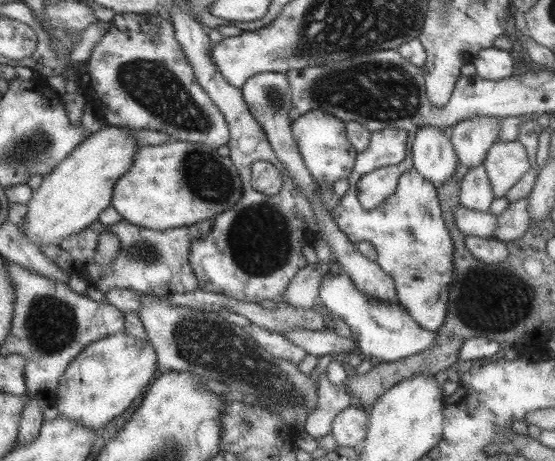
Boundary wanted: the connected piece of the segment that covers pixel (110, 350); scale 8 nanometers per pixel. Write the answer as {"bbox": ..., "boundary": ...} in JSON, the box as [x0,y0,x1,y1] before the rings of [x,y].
{"bbox":[54,333,157,430],"boundary":[[[129,333],[107,335],[89,343],[64,371],[54,404],[60,415],[85,425],[87,429],[103,430],[109,421],[119,417],[149,383],[155,381],[157,353],[149,341],[135,339]]]}

